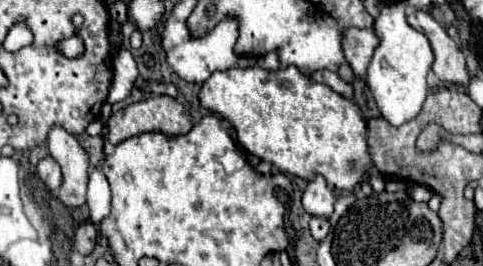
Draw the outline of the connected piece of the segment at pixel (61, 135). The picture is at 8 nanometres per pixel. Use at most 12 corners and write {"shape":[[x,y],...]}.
{"shape":[[53,126],[51,158],[61,166],[57,198],[67,208],[85,204],[89,156],[75,136]]}

